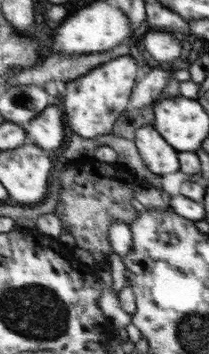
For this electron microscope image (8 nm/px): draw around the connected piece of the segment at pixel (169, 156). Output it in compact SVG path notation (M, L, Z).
M153 124L135 130L135 144L147 165L159 177L181 171L180 152L157 132Z

